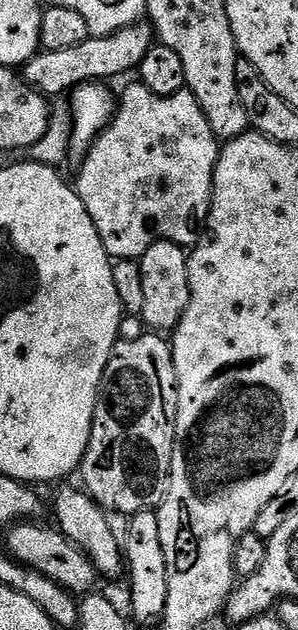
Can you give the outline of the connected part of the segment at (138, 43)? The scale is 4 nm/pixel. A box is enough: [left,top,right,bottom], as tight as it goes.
[20,20,155,95]

